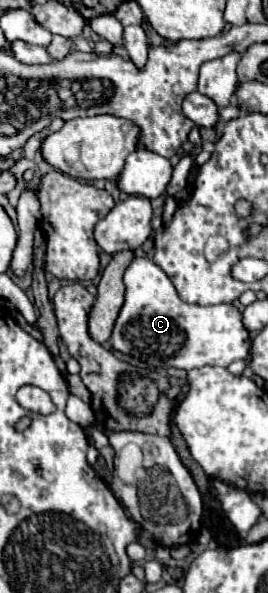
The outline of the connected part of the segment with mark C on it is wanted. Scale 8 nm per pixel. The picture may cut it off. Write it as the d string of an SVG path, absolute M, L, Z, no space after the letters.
M144 255L136 257L132 265L126 269L124 283L126 283L126 301L122 305L122 311L112 331L114 349L128 355L140 353L138 359L148 361L148 365L152 367L178 367L186 371L204 365L228 367L232 361L246 359L250 355L250 333L242 323L242 313L232 303L204 307L204 305L182 301L170 277L150 257Z

